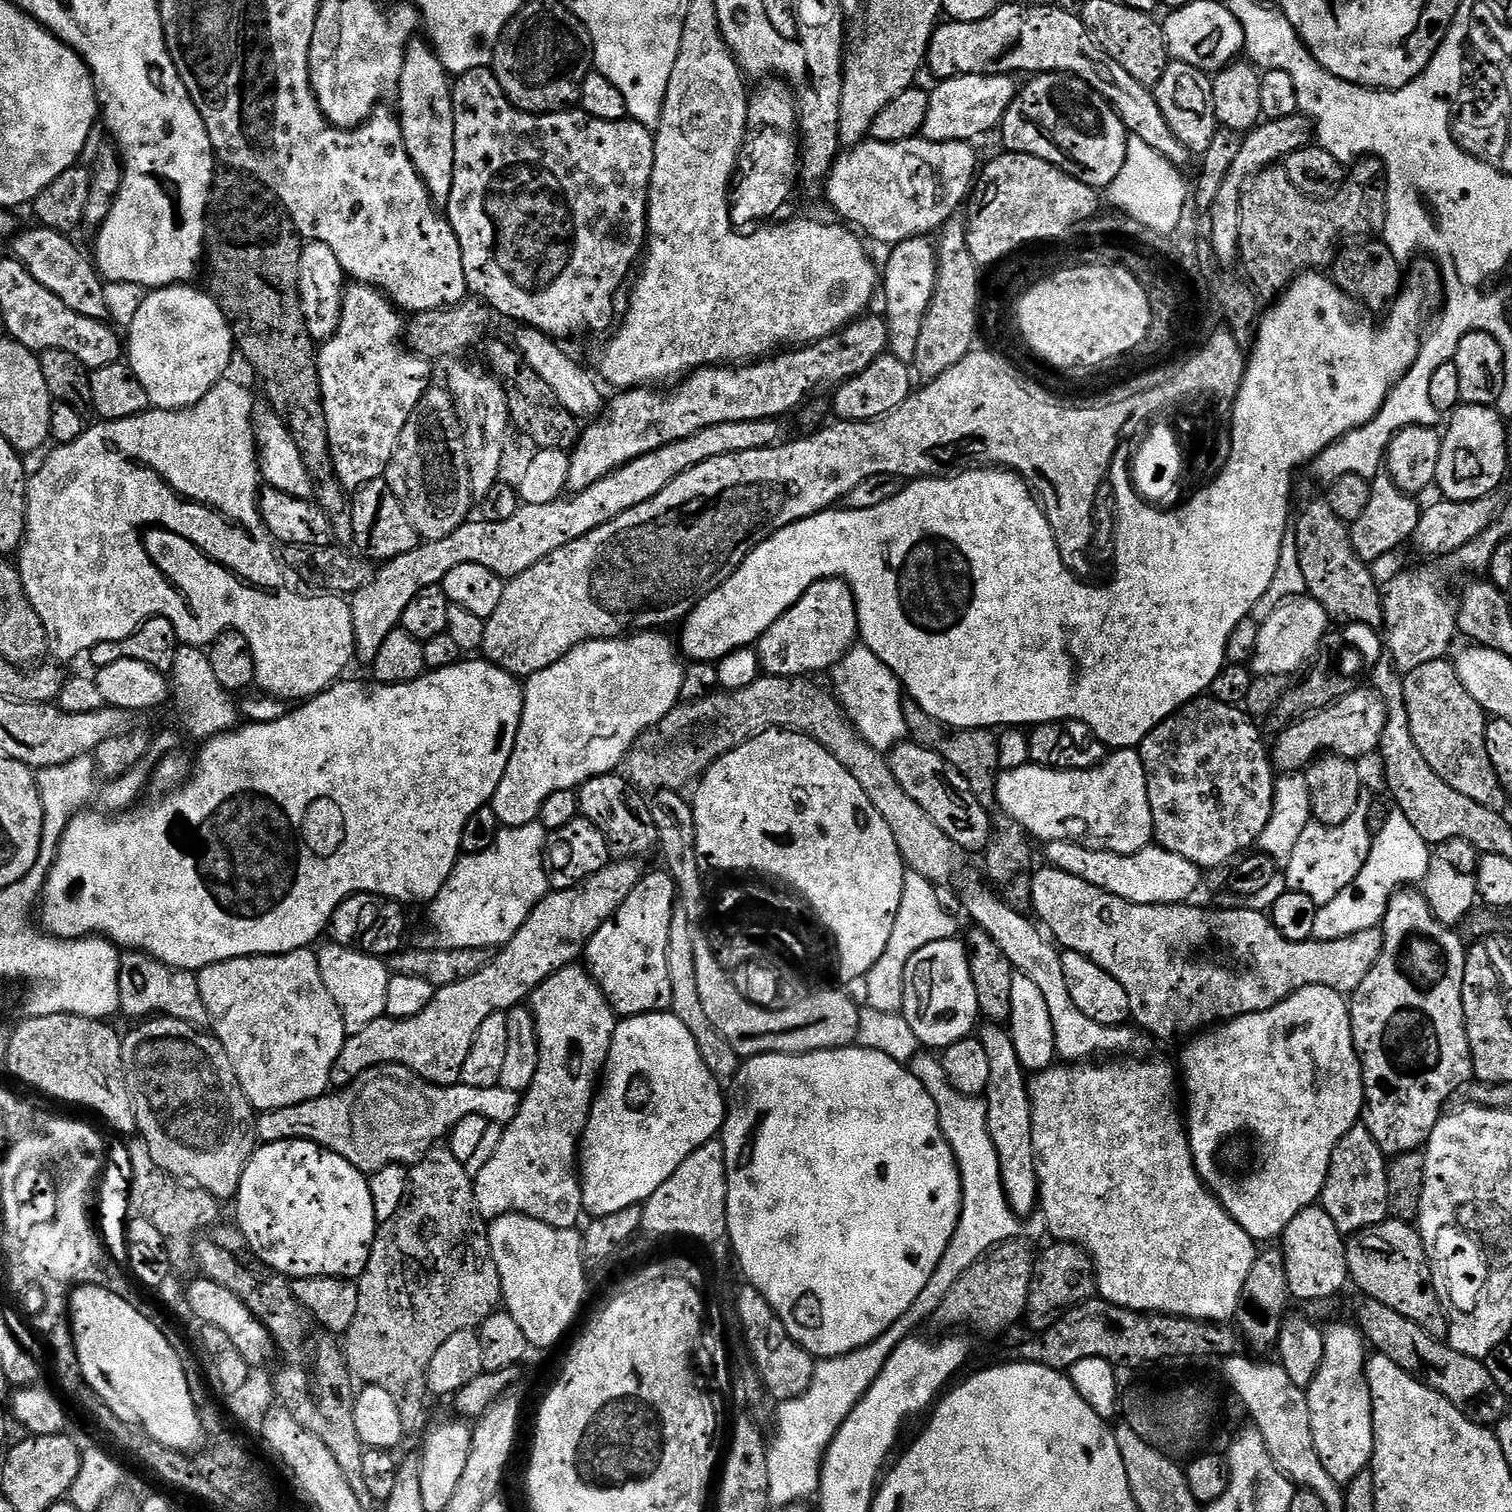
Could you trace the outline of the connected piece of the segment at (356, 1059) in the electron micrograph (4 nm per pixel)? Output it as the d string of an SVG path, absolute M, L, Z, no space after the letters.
M630 860L610 862L605 868L598 870L598 874L594 874L574 888L549 891L548 895L534 906L531 916L518 930L518 934L514 934L514 938L510 938L510 942L503 945L489 959L488 965L478 970L478 974L470 974L470 978L454 982L454 986L435 989L430 1006L426 1006L426 1010L422 1010L417 1016L405 1020L393 1020L391 1016L385 1014L380 1019L370 1022L366 1030L348 1036L342 1046L342 1054L338 1054L338 1062L334 1062L332 1084L337 1089L345 1088L366 1070L379 1064L401 1064L432 1084L459 1084L462 1062L466 1062L466 1054L470 1054L470 1046L474 1046L478 1026L482 1026L482 1022L486 1022L490 1014L507 1013L523 1005L531 997L533 990L542 982L546 982L546 978L550 978L558 970L567 968L570 964L577 963L583 957L590 938L594 938L600 927L607 920L612 919L642 879L642 871L640 872L638 865L639 863Z

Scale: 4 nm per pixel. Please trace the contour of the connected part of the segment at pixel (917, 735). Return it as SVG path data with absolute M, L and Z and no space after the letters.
M915 706L904 709L904 717L908 723L908 736L915 743L932 752L937 752L970 786L970 790L981 804L992 806L996 804L996 780L1002 771L998 762L998 736L995 731L986 728L950 728L947 724L939 724L926 710Z

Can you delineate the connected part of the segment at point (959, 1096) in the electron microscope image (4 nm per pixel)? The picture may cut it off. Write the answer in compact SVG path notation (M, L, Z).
M924 1050L913 1057L910 1060L910 1071L914 1074L914 1078L918 1078L918 1082L922 1082L926 1094L930 1094L930 1098L934 1098L936 1108L940 1111L940 1128L943 1130L948 1143L951 1144L952 1152L956 1155L962 1191L960 1223L956 1226L956 1232L952 1235L952 1241L948 1244L948 1249L945 1250L940 1265L932 1271L932 1277L926 1282L922 1294L918 1294L918 1298L914 1298L910 1310L906 1310L906 1314L902 1314L902 1318L898 1318L898 1322L894 1322L894 1326L888 1332L884 1332L874 1343L867 1344L865 1348L859 1348L845 1356L821 1359L816 1366L816 1377L812 1380L812 1385L806 1394L793 1400L783 1401L777 1407L780 1409L776 1412L776 1422L780 1426L780 1430L776 1434L776 1441L772 1440L767 1449L769 1468L767 1493L769 1505L772 1506L808 1502L811 1496L813 1499L819 1493L820 1472L824 1469L824 1456L828 1453L828 1447L848 1416L856 1409L860 1399L868 1393L874 1381L882 1374L882 1370L897 1346L909 1339L915 1333L912 1332L915 1328L922 1327L927 1320L931 1321L935 1317L937 1310L946 1298L946 1294L954 1286L954 1282L958 1282L958 1278L962 1278L962 1274L966 1274L966 1270L970 1270L970 1266L978 1263L985 1254L997 1248L999 1244L1015 1241L1019 1237L1016 1235L1020 1232L1022 1220L1008 1205L1008 1195L1004 1192L1004 1183L1000 1173L1000 1152L994 1146L988 1129L987 1103L983 1099L964 1095L946 1074L943 1059L931 1051Z

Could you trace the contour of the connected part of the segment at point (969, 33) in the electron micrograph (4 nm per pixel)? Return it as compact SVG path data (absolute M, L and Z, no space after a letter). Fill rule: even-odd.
M1005 2L1002 7L981 20L962 22L949 19L941 23L932 36L932 42L928 45L926 68L936 75L937 81L949 80L955 76L1012 76L1017 74L1016 72L1028 72L1027 74L1065 72L1086 82L1086 86L1090 86L1102 99L1107 100L1115 108L1124 129L1131 135L1142 138L1146 146L1158 150L1162 158L1177 166L1184 166L1190 159L1188 148L1182 146L1174 130L1170 130L1170 122L1166 122L1158 106L1155 91L1142 86L1138 78L1130 78L1130 74L1126 74L1126 70L1122 70L1122 66L1118 66L1118 62L1114 62L1114 58L1110 58L1110 54L1106 54L1102 46L1098 46L1098 42L1090 34L1090 30L1086 30L1086 26L1075 11L1067 12L1059 6L1029 6L1026 2L1020 4Z

